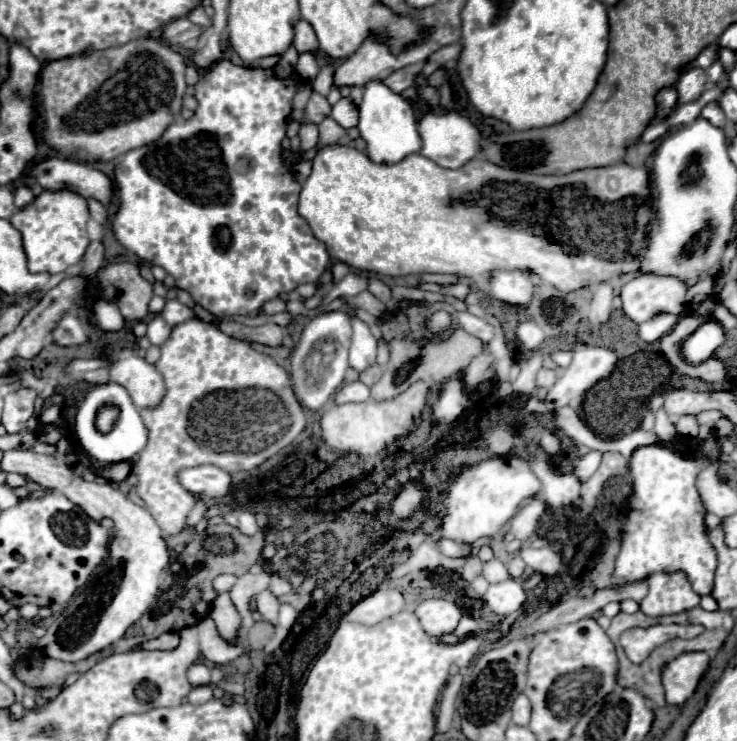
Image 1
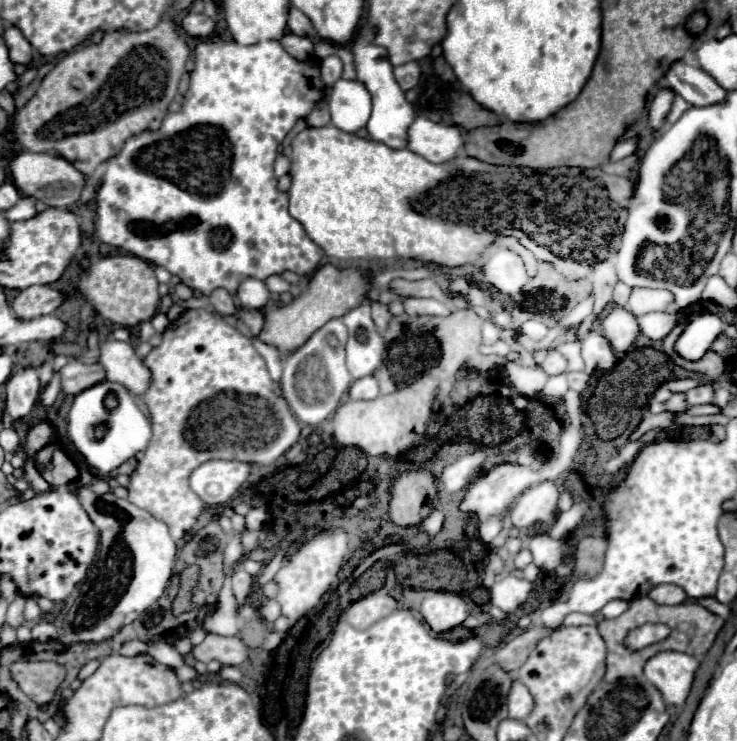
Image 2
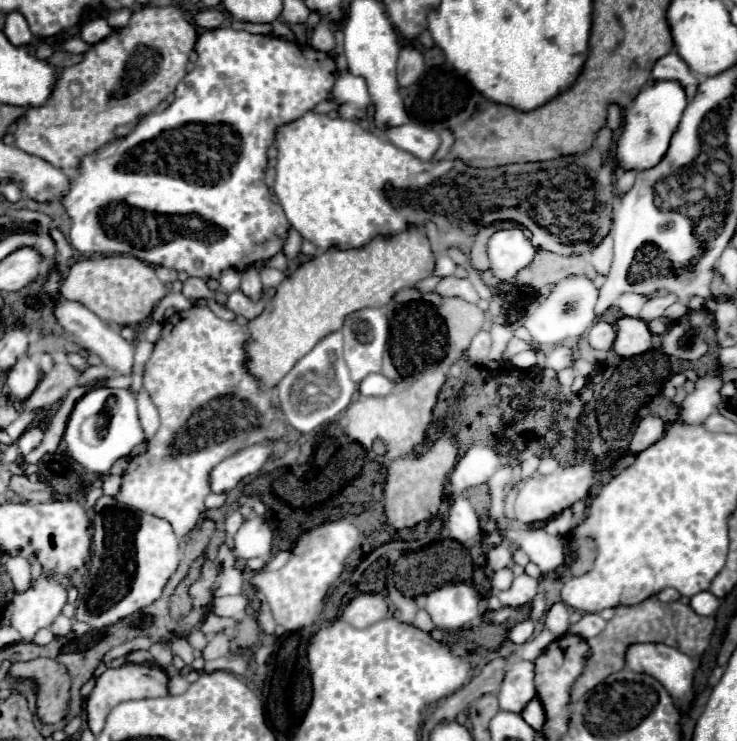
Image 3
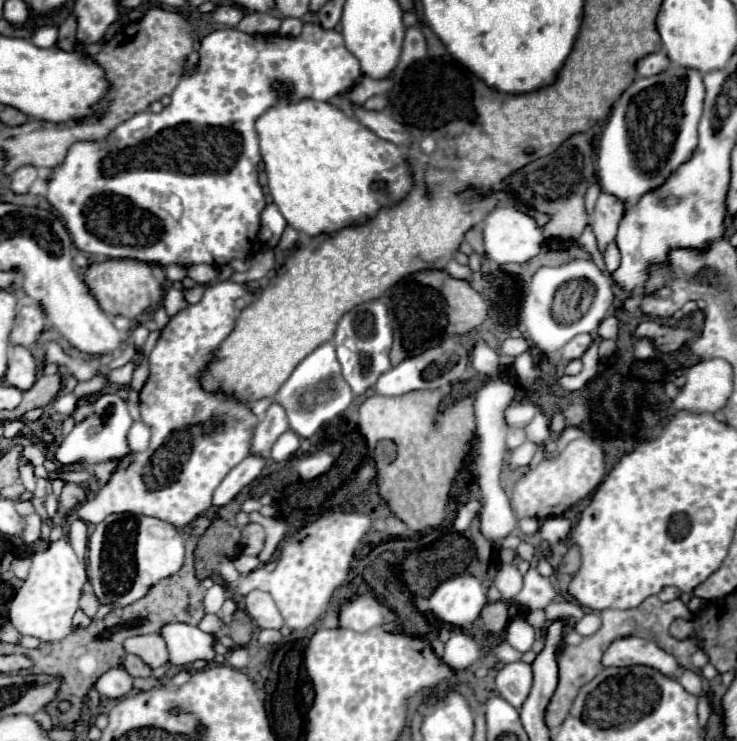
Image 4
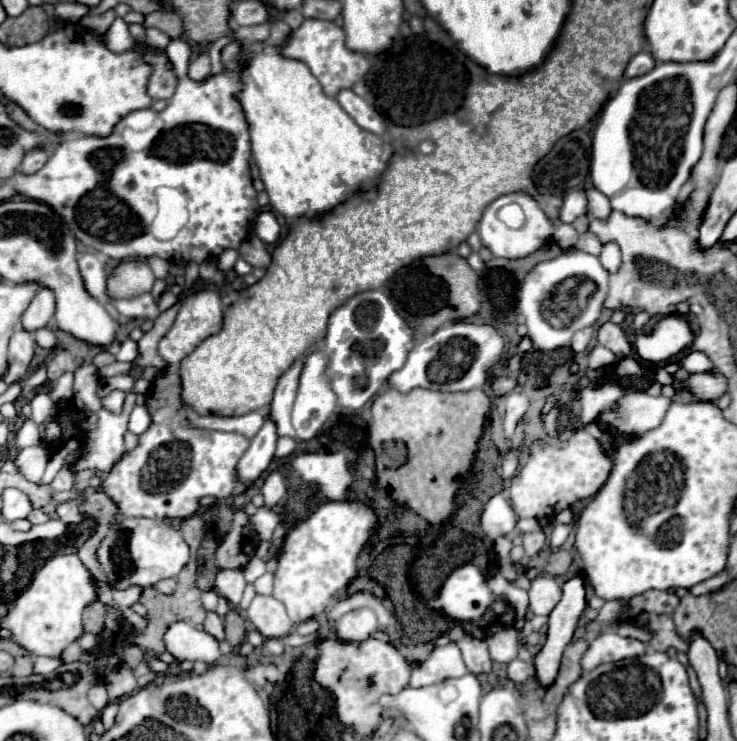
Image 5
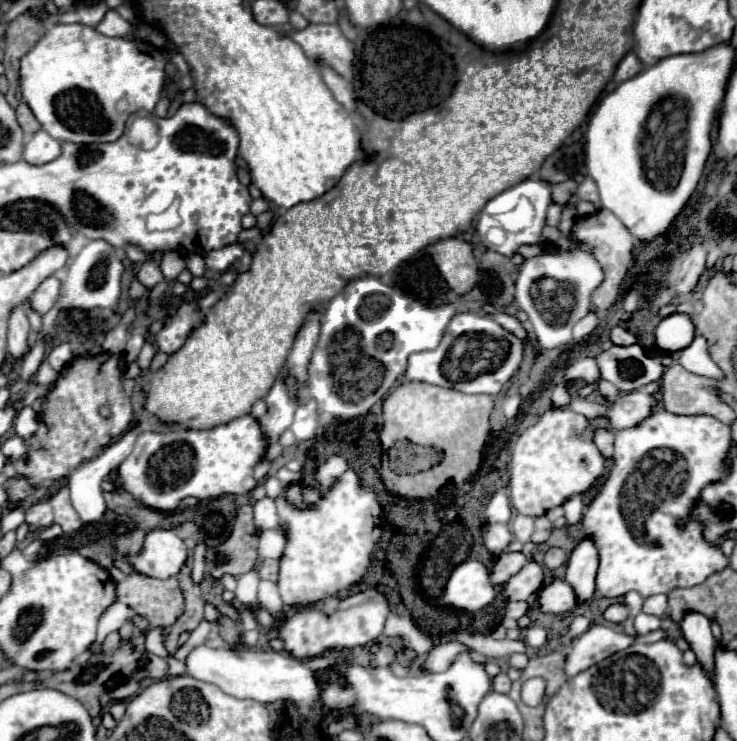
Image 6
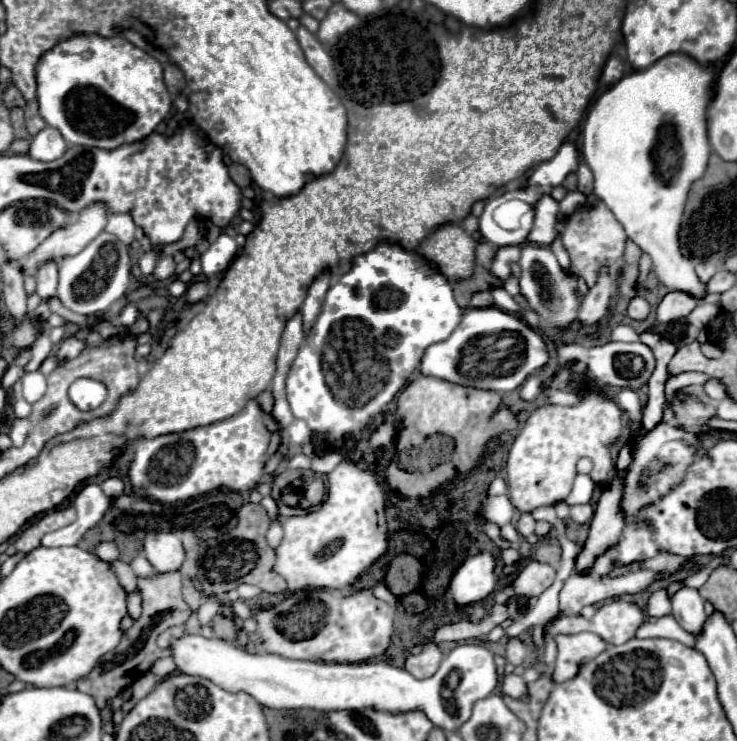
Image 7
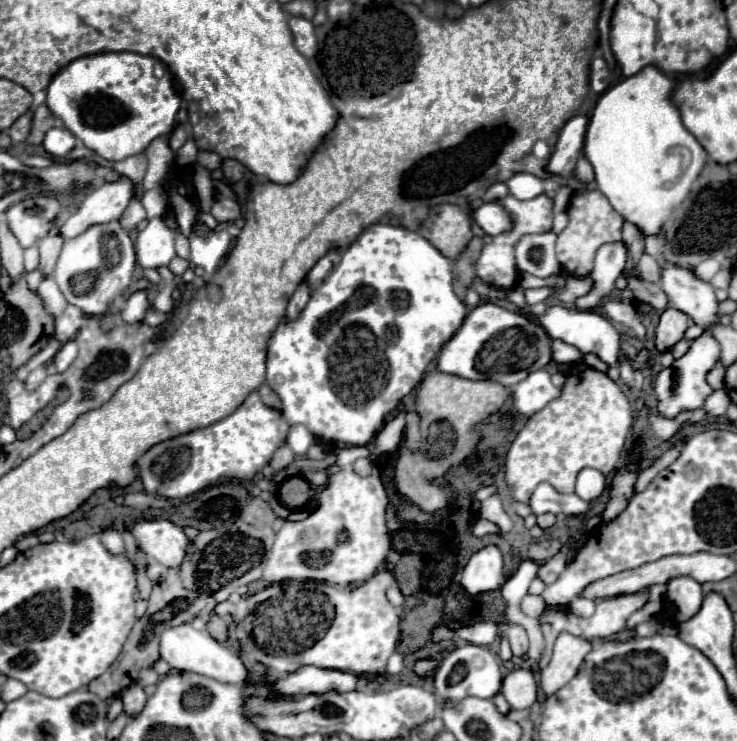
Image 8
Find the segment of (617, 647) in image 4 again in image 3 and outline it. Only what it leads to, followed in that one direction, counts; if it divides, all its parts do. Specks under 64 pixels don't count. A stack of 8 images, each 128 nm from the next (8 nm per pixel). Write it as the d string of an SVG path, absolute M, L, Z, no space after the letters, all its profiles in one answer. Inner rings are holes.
M630 644L626 648L626 666L634 672L654 676L672 698L682 698L694 680L694 662L678 648L666 644Z

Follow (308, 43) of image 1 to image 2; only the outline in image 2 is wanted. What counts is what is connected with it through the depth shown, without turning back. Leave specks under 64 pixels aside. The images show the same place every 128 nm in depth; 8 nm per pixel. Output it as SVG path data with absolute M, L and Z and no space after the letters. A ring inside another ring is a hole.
M292 6L288 12L288 30L298 36L312 36L314 34L310 18L304 12L300 12L296 6Z

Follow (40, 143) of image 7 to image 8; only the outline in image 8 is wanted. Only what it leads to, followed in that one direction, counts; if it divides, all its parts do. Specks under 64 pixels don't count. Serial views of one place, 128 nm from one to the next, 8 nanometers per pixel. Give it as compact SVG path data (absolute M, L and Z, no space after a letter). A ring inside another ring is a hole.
M56 126L52 128L46 138L44 138L44 144L46 152L54 154L54 156L66 156L74 150L76 146L76 136L68 130L68 128L62 128L62 126Z

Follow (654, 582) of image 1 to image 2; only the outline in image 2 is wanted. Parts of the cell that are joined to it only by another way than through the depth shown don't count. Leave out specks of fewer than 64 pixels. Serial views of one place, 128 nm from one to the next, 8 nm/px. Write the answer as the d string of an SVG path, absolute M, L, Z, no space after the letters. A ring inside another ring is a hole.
M660 584L660 586L654 586L648 594L656 604L676 604L676 586L674 584Z

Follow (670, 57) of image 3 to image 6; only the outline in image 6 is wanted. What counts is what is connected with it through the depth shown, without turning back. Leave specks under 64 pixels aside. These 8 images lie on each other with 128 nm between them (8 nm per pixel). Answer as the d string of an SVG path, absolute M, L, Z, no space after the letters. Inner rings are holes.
M628 52L628 54L620 60L620 64L616 66L614 82L616 82L616 84L620 84L620 82L624 82L624 80L632 78L634 74L638 74L640 70L642 70L642 62L636 58L636 54L634 54L634 52Z

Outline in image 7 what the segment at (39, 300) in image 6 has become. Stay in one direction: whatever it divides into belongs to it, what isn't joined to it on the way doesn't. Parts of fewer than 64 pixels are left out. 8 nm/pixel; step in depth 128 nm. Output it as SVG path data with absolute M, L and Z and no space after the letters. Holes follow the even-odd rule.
M44 262L44 266L40 266L40 270L36 272L36 292L40 294L42 300L48 300L50 296L56 294L56 284L58 284L58 264L52 262Z

